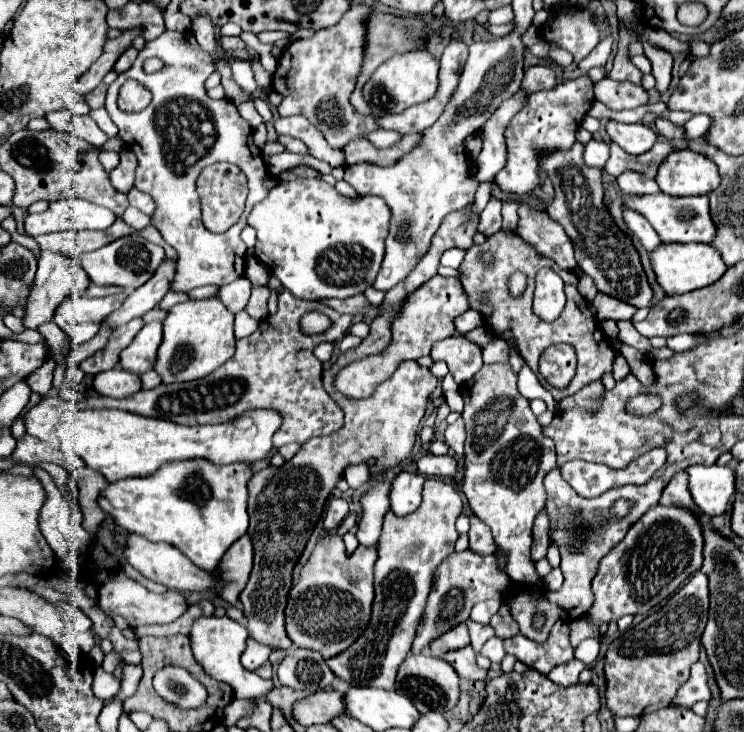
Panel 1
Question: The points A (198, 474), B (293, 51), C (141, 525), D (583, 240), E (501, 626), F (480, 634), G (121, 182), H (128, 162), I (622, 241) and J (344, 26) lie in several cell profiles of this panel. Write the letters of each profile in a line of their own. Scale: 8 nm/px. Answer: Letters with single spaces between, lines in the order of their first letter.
A C
B J
D I
E
F
G H

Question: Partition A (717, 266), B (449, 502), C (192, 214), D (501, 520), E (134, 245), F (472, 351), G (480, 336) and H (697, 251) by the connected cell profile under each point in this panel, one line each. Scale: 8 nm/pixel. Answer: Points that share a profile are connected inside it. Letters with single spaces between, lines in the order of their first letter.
A H
B
C
D
E
F
G

